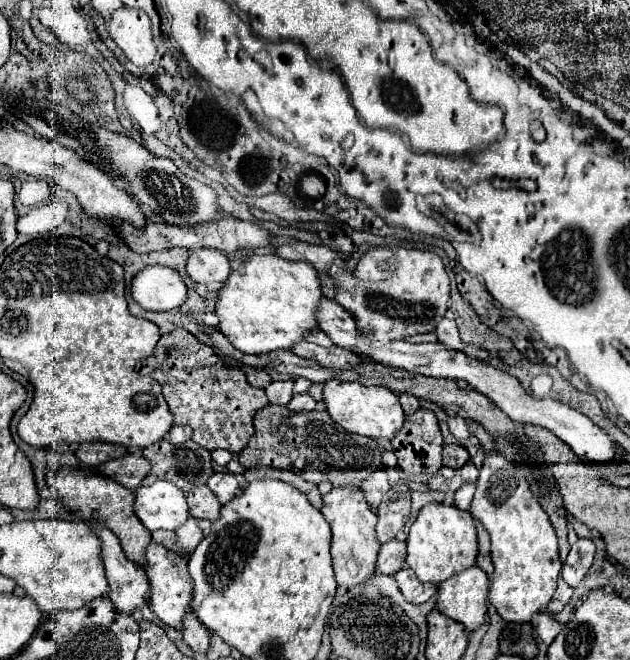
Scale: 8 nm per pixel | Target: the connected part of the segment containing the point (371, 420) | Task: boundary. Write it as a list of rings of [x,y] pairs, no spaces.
[[[327,381],[325,383],[325,409],[327,413],[349,433],[365,435],[371,439],[393,439],[397,431],[401,431],[405,413],[401,409],[399,397],[387,387],[365,387],[361,383],[343,383],[343,381]]]

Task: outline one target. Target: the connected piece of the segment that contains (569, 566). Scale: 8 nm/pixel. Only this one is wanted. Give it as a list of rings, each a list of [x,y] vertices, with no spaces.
[[[579,539],[575,545],[571,545],[569,557],[563,563],[561,571],[563,581],[571,587],[577,587],[593,563],[593,555],[595,555],[595,545],[591,539]]]

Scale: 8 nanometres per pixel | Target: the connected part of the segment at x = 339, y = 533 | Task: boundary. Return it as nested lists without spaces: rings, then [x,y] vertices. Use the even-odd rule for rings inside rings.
[[[333,487],[325,497],[323,497],[323,507],[321,507],[323,517],[331,525],[333,531],[333,541],[331,541],[331,557],[333,557],[333,567],[335,567],[335,579],[339,587],[351,589],[365,579],[369,579],[375,573],[375,561],[379,553],[379,541],[375,537],[375,525],[377,517],[369,509],[365,495],[361,489],[351,489],[351,487]]]

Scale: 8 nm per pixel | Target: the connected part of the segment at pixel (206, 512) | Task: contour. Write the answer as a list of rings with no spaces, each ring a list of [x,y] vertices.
[[[207,485],[193,487],[187,493],[187,503],[189,503],[189,513],[197,519],[209,519],[215,521],[219,517],[221,505],[217,503],[217,497],[209,491]]]

